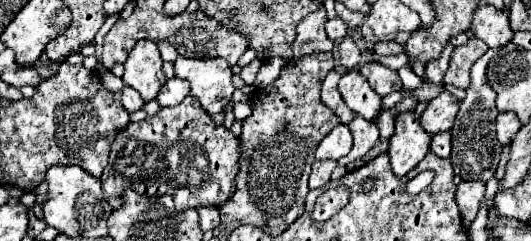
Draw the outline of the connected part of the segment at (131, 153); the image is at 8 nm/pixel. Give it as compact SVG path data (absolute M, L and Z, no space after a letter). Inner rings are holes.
M188 96L178 106L162 108L160 114L146 118L142 122L130 122L122 132L118 132L110 150L108 166L102 172L102 190L106 202L112 208L120 208L126 190L136 190L142 196L170 194L174 196L178 212L186 208L200 208L200 206L222 206L222 202L226 202L234 194L238 160L240 160L240 140L230 130L216 124L202 110L196 98ZM178 142L188 142L188 160L190 160L188 186L180 186L180 188L168 184L162 178L162 174L168 170L164 162L164 154L170 146ZM148 184L150 184L150 194L148 194Z

